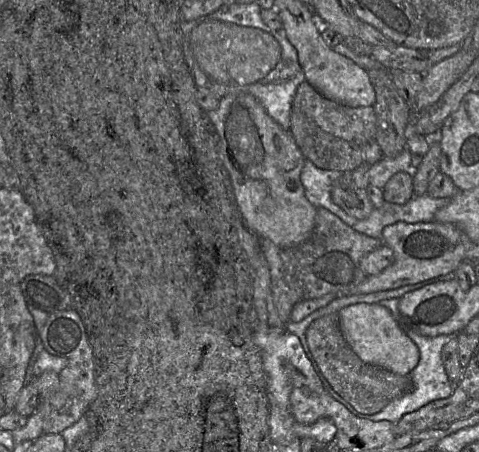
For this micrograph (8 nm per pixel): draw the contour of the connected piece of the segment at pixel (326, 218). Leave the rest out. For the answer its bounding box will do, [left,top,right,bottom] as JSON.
[261,207,384,323]

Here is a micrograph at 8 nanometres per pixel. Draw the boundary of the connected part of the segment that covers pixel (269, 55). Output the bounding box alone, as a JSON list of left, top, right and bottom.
[189,1,306,130]

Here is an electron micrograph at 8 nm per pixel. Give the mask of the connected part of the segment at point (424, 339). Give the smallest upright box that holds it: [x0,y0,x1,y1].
[301,298,454,424]

